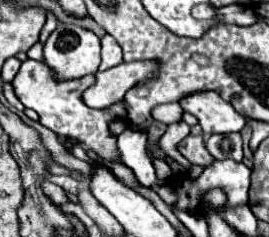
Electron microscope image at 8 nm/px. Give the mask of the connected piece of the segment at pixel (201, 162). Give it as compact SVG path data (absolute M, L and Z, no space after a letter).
M187 135L179 147L183 157L187 157L193 165L199 165L199 167L209 167L215 159L211 157L211 153L205 149L205 143L201 137L193 137L193 135Z

